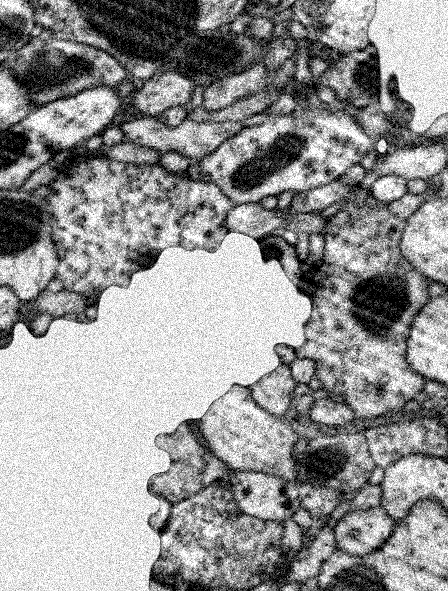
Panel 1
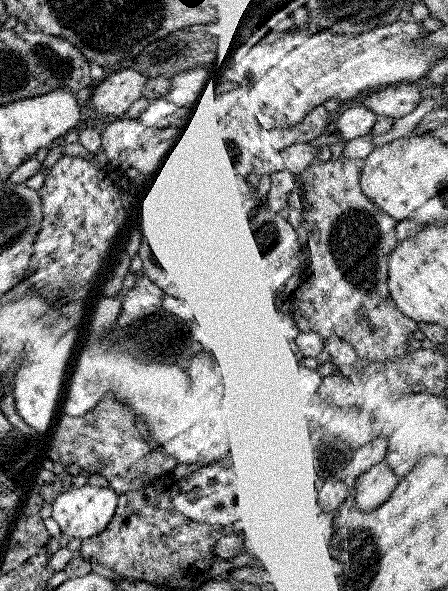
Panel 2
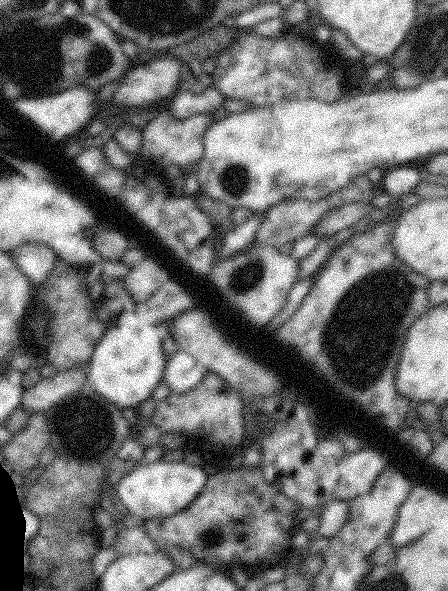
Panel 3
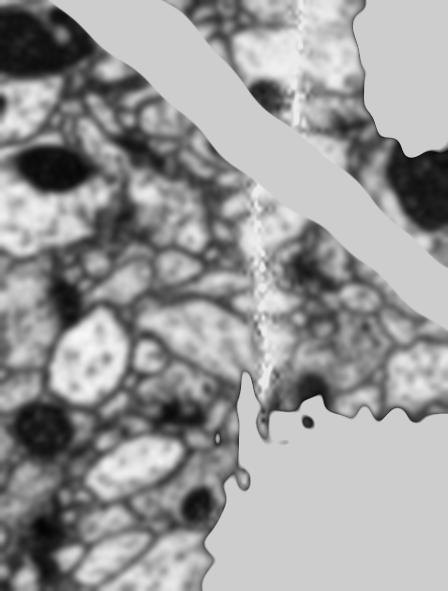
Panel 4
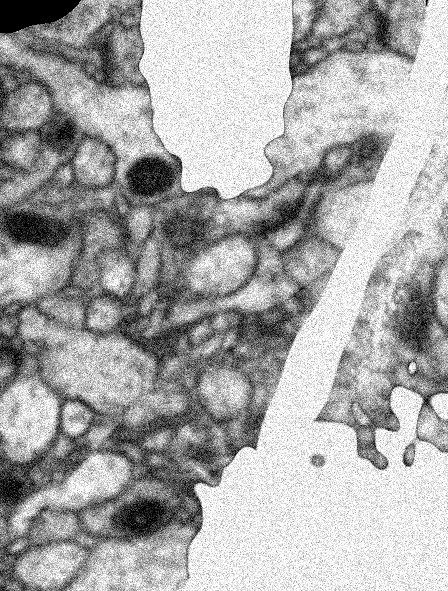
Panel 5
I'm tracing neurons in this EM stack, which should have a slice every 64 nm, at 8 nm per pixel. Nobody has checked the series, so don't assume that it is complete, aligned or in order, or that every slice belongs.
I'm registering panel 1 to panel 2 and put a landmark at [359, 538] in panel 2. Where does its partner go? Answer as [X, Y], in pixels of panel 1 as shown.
[355, 584]

